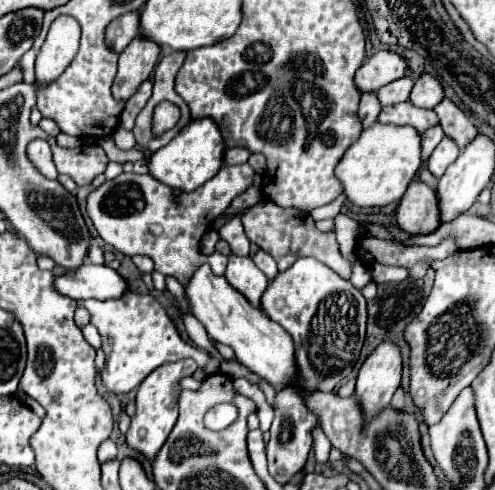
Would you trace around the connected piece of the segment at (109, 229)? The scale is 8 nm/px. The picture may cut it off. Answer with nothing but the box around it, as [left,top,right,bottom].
[86,164,260,282]

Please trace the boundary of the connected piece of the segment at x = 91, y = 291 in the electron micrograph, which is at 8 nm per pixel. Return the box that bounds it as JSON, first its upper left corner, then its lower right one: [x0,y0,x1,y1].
[54,264,130,300]

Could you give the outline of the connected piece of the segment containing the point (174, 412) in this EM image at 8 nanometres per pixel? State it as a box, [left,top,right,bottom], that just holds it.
[126,358,198,458]

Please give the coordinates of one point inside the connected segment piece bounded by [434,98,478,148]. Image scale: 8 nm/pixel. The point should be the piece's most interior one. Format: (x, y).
(454, 122)

